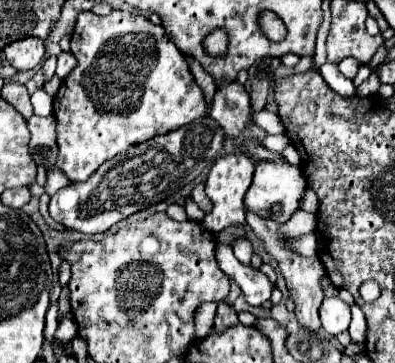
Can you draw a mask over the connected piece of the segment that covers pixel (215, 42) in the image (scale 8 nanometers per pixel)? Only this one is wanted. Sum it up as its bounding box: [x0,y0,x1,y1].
[206,30,226,52]

